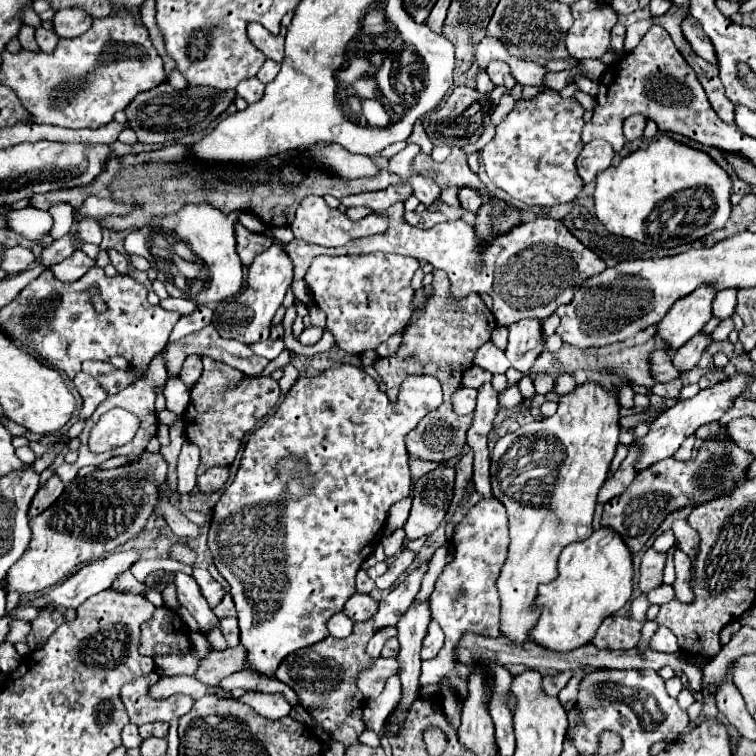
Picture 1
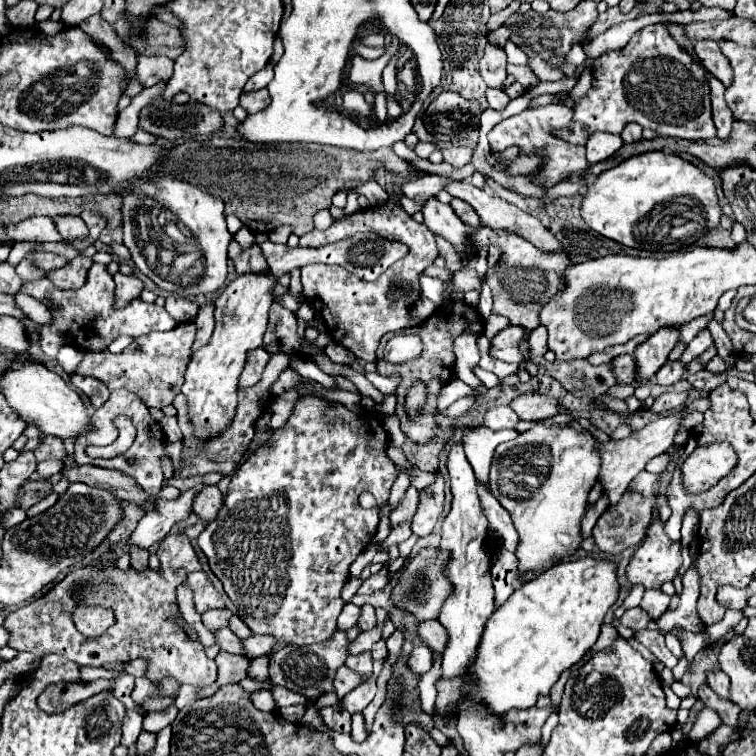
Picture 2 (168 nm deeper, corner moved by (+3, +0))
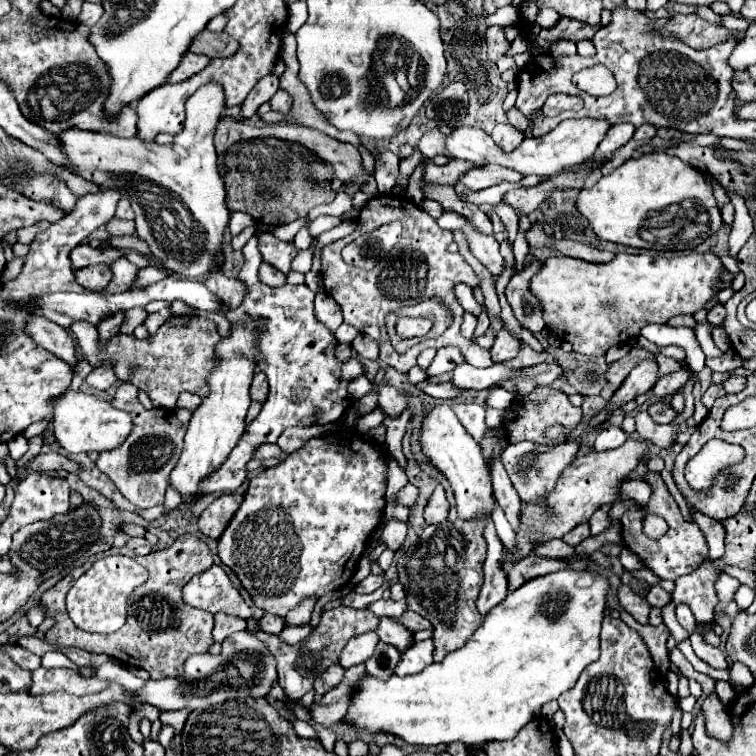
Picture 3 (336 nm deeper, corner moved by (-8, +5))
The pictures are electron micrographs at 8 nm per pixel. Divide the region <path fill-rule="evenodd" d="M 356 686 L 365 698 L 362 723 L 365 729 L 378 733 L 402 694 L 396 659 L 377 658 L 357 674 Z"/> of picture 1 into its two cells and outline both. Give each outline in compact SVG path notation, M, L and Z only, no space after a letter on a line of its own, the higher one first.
M377 658L372 665L357 674L356 686L365 701L376 699L384 690L388 678L397 675L397 661L394 658Z
M391 676L388 678L384 690L376 699L365 701L362 715L362 723L365 729L374 730L378 733L384 725L385 720L392 714L396 708L402 694L402 685L400 678Z

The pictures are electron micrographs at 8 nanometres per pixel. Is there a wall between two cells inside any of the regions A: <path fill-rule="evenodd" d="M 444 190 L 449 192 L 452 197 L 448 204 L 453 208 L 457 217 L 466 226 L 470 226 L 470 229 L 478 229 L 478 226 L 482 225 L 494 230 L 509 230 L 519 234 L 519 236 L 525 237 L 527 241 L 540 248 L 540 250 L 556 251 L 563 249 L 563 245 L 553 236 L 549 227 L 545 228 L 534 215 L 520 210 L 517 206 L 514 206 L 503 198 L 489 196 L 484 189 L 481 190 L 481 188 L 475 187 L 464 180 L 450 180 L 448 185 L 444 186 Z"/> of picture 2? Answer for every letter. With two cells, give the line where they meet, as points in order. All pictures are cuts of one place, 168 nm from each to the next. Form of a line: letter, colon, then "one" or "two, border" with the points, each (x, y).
A: two, border (452, 197), (464, 200), (478, 215), (481, 224)

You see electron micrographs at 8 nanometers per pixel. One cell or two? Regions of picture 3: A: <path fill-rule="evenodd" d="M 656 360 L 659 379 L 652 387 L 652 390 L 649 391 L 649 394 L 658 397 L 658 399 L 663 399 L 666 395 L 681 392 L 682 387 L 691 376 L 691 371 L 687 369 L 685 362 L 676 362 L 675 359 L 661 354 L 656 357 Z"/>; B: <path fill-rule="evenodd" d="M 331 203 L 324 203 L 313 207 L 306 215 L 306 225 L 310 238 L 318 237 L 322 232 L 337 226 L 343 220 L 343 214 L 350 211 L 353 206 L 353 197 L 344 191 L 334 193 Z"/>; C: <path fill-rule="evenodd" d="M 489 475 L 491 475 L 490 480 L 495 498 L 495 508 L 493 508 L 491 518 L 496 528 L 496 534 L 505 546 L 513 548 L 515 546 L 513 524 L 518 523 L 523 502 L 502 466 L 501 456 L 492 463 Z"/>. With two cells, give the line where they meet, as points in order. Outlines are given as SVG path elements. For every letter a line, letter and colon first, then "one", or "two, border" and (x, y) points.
A: two, border (686, 368), (680, 368), (659, 378)
B: two, border (342, 217), (321, 214), (308, 227)
C: two, border (495, 502), (499, 505), (505, 517), (513, 523)

